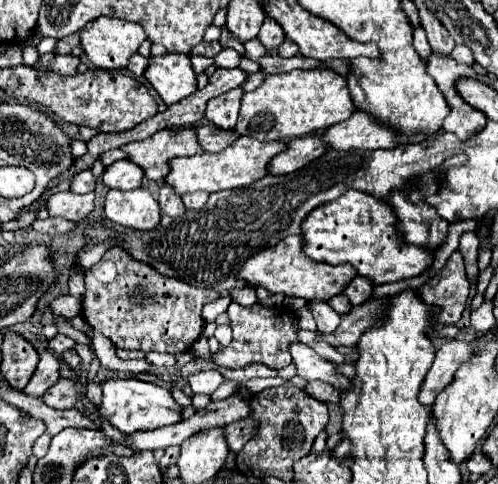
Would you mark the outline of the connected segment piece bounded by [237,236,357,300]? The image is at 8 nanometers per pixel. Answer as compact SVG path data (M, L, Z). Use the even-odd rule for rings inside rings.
M287 236L275 246L269 246L255 256L251 256L237 272L237 280L245 280L253 288L265 288L269 294L285 294L285 296L299 296L305 300L329 300L335 294L343 292L343 286L355 276L353 268L349 264L325 264L325 262L313 262L301 252L301 238L299 236Z

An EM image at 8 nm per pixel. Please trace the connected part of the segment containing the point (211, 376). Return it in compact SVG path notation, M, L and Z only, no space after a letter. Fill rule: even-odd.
M205 370L205 372L197 372L197 374L189 376L189 386L191 386L193 394L211 396L223 384L223 380L225 378L217 370Z

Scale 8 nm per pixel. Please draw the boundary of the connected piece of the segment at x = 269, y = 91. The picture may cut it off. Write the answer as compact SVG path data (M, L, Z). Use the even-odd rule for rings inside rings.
M327 68L291 70L285 74L267 76L259 88L243 96L235 132L239 136L253 136L265 142L299 138L347 120L353 110L355 108L347 90L347 80L337 72Z

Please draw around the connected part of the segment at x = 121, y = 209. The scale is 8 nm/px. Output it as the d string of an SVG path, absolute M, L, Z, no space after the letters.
M145 188L131 192L109 190L105 196L105 216L121 228L139 232L149 232L161 222L159 204Z

